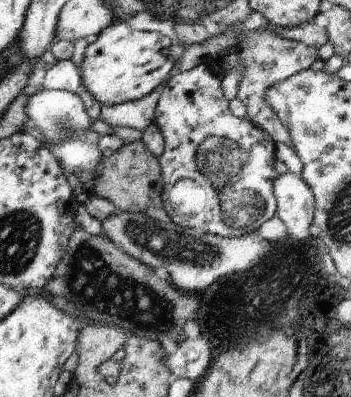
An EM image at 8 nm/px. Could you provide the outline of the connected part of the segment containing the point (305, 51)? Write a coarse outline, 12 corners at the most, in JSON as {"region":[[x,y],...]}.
{"region":[[270,24],[228,29],[242,41],[214,55],[243,67],[237,97],[274,141],[293,138],[267,90],[312,67],[318,49]]}

